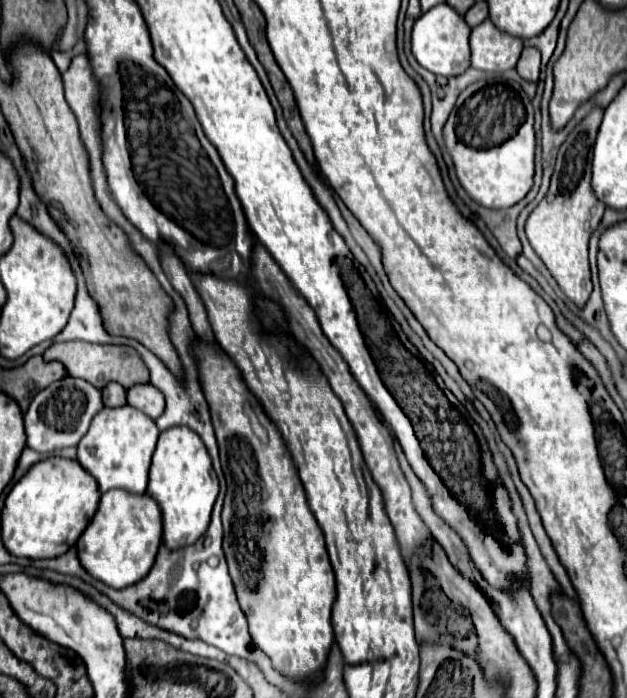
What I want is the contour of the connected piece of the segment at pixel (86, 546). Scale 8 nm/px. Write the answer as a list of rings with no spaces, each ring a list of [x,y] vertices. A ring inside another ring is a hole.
[[[109,490],[101,496],[99,508],[77,540],[77,552],[83,568],[113,588],[125,588],[145,578],[161,546],[161,508],[149,494],[131,494],[127,490]]]

